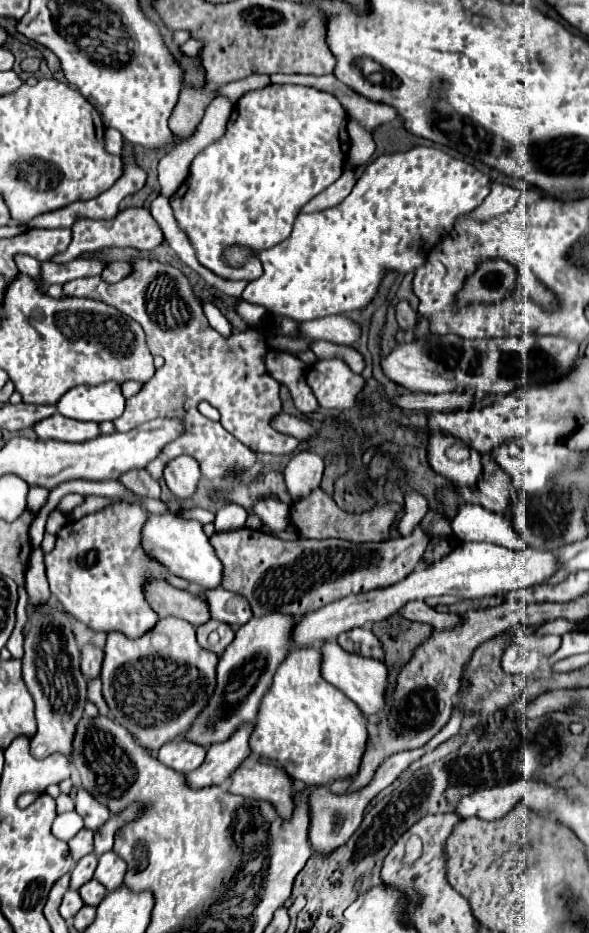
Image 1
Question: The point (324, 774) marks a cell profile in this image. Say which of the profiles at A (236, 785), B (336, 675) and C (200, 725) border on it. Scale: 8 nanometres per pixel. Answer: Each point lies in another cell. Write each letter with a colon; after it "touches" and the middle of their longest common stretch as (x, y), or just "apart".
A: touches (282, 769)
B: touches (335, 685)
C: touches (269, 684)

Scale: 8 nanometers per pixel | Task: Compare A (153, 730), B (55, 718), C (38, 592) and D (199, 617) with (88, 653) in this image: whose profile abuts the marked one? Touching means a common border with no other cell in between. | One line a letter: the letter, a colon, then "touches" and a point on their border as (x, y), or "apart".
A: touches (102, 662)
B: touches (80, 666)
C: apart
D: apart

